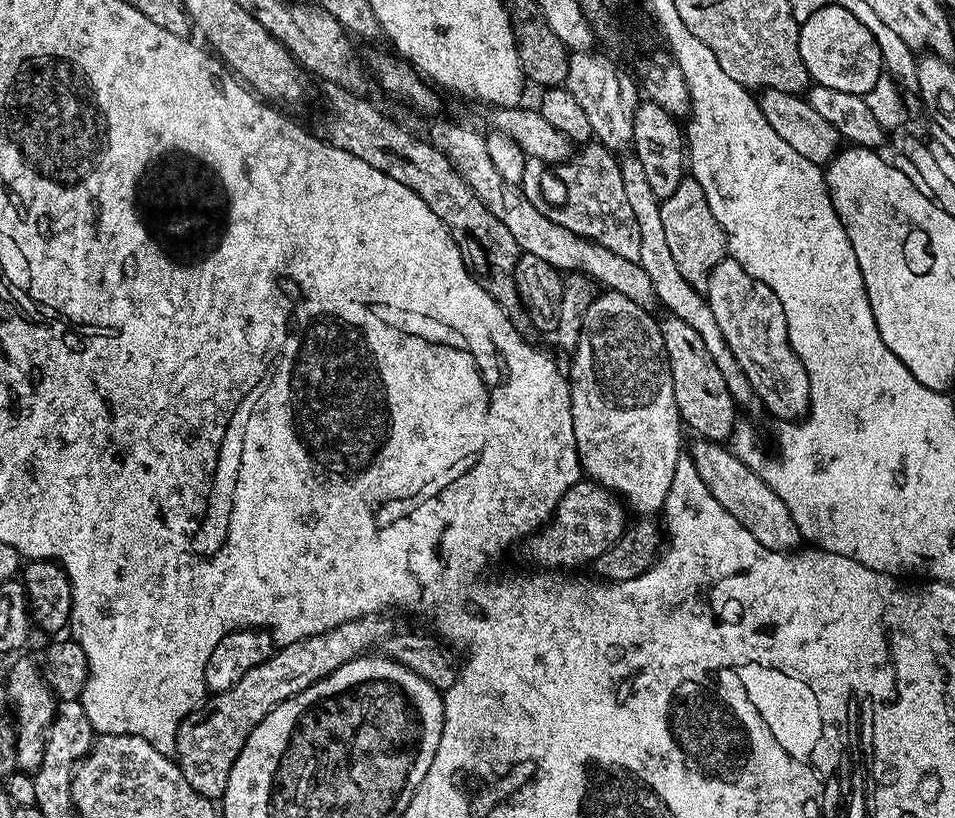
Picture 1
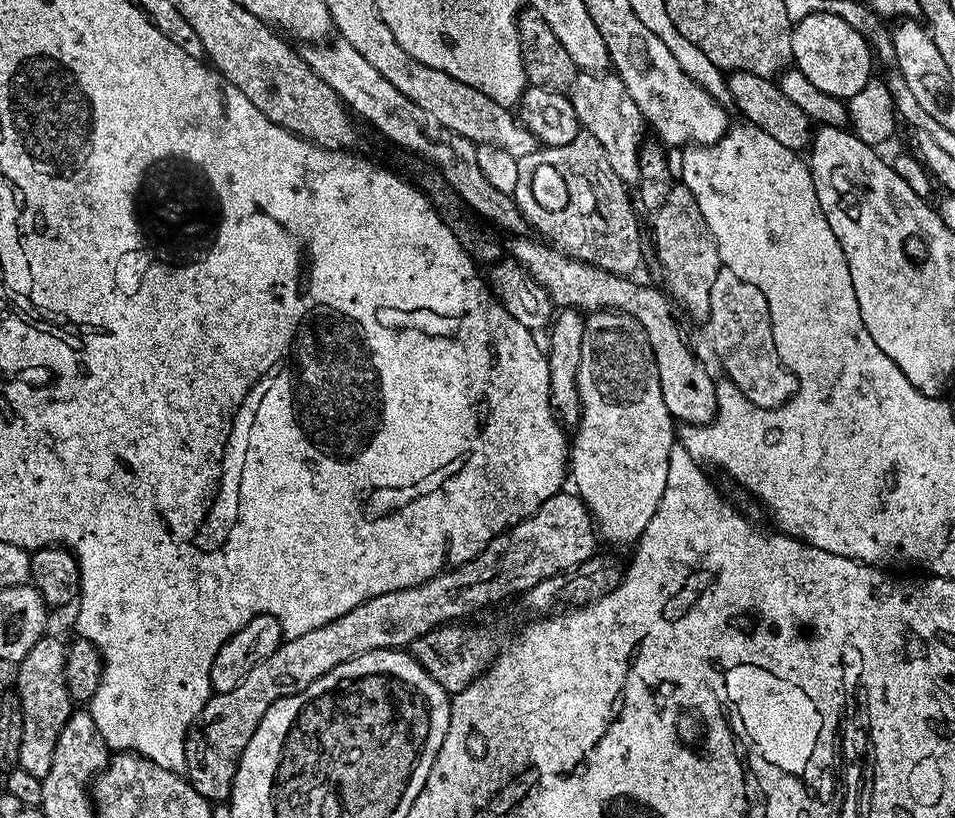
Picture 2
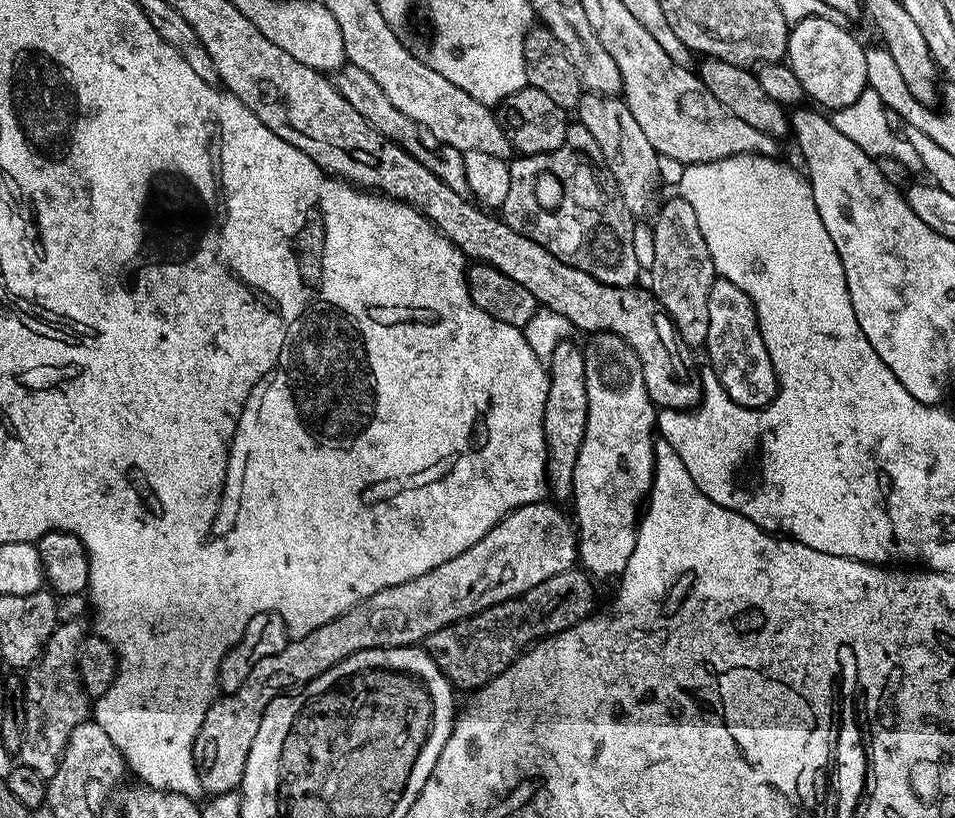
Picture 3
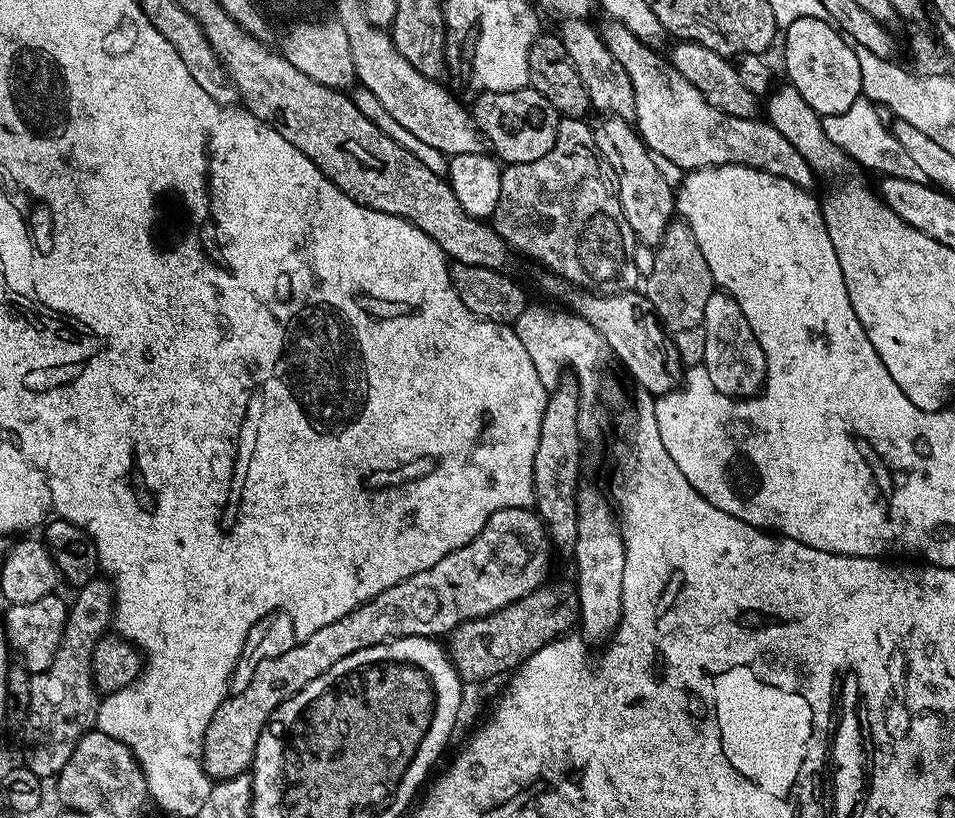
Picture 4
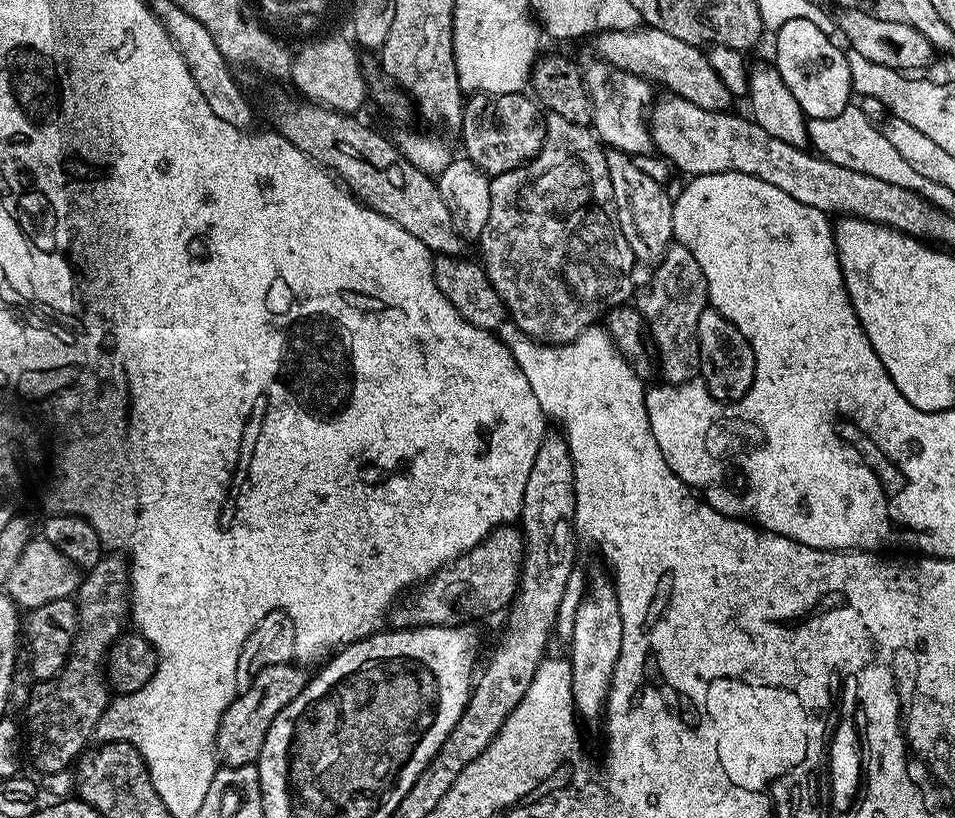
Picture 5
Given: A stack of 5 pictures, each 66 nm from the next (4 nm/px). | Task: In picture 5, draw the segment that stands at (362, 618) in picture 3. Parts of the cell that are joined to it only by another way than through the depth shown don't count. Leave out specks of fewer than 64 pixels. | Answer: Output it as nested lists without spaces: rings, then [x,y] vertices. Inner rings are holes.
[[[497,526],[469,552],[462,553],[433,572],[419,586],[413,587],[403,597],[404,604],[397,603],[391,609],[391,627],[399,630],[424,628],[428,624],[452,626],[459,620],[468,622],[476,618],[472,616],[484,616],[499,608],[507,609],[520,586],[520,566],[523,562],[524,537],[519,527]],[[289,662],[278,666],[266,666],[254,678],[250,690],[239,693],[230,702],[230,706],[222,714],[222,722],[216,735],[217,757],[227,767],[237,768],[247,764],[256,764],[262,754],[262,742],[266,742],[266,730],[270,730],[270,722],[278,718],[278,714],[298,694],[302,694],[306,683],[305,669],[299,663]]]

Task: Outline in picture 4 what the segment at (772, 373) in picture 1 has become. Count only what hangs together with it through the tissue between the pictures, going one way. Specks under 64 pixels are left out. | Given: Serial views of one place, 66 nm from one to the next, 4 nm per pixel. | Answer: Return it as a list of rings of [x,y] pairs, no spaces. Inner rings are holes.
[[[713,290],[706,302],[704,311],[704,362],[703,371],[706,370],[706,379],[714,382],[714,386],[723,396],[733,398],[751,398],[764,386],[764,375],[766,374],[766,358],[756,335],[750,330],[742,310],[735,299],[723,290]]]

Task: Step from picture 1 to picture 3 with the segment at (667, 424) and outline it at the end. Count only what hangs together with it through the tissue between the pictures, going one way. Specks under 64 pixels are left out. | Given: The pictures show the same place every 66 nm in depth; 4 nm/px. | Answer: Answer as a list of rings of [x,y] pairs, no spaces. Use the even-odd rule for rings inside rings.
[[[598,332],[589,340],[592,341],[583,345],[588,399],[586,434],[582,438],[582,450],[578,450],[578,462],[574,462],[570,500],[571,503],[576,503],[574,523],[578,535],[579,567],[593,581],[600,582],[610,579],[611,576],[623,577],[630,562],[630,554],[634,554],[638,517],[648,493],[652,490],[652,479],[656,473],[654,437],[658,432],[658,409],[650,398],[646,378],[642,378],[642,368],[632,347],[613,332]]]

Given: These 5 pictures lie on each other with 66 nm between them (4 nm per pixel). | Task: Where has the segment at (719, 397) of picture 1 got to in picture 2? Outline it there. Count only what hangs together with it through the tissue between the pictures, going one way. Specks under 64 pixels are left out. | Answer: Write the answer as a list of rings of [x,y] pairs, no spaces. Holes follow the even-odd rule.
[[[520,234],[513,239],[516,241],[512,244],[511,259],[523,266],[529,276],[534,278],[534,282],[544,287],[557,309],[574,308],[584,314],[615,310],[633,316],[640,323],[652,347],[652,357],[656,359],[662,400],[666,402],[666,410],[670,410],[673,421],[681,425],[709,424],[716,418],[717,381],[712,380],[711,374],[692,353],[692,348],[672,313],[673,301],[663,291],[660,293],[656,288],[635,284],[635,279],[627,276],[614,276],[593,264],[571,259],[568,253],[559,251],[546,242],[539,239],[527,240],[526,237],[527,235]]]

